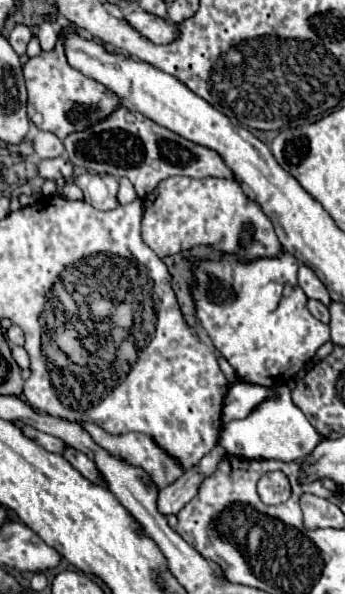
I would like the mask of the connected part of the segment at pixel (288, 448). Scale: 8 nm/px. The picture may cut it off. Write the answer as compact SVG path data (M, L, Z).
M287 385L277 387L279 399L263 401L247 419L225 423L221 429L219 445L229 453L243 459L275 459L285 463L305 463L305 455L317 447L321 437L315 427L307 421L307 417L297 409L291 401L291 393Z

